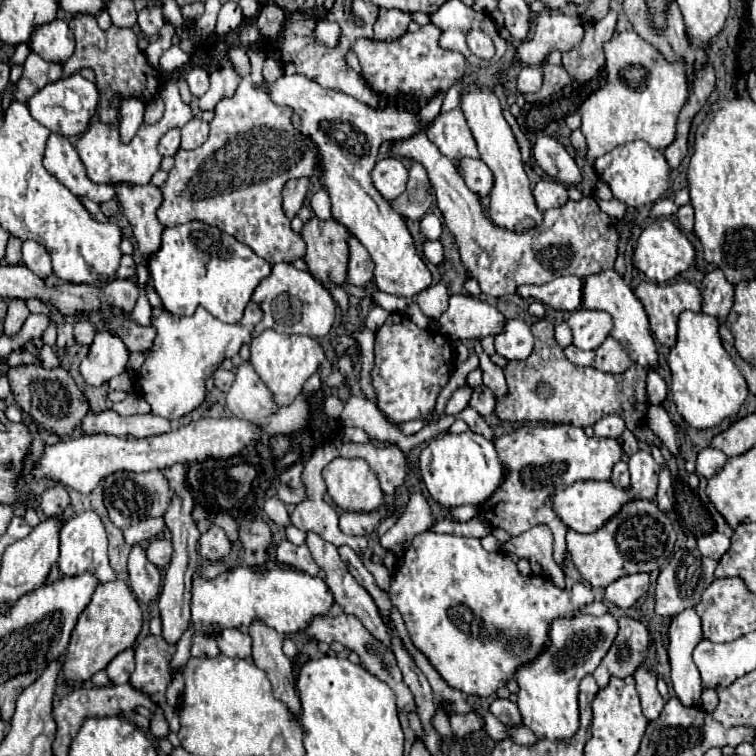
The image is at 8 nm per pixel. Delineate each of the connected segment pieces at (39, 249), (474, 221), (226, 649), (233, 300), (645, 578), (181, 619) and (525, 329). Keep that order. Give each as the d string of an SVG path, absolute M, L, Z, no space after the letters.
M33 240L23 242L23 264L41 278L53 274L49 252L41 244L37 244Z
M415 134L409 140L395 142L391 148L395 154L417 160L425 166L437 196L437 208L459 244L461 262L467 268L467 274L479 280L485 296L511 296L523 284L539 286L565 274L589 276L615 264L619 234L611 228L613 220L599 210L593 198L581 198L579 202L569 200L561 208L547 210L539 226L517 234L501 226L493 226L493 222L483 214L479 196L465 186L455 162L445 158L437 146L429 142L427 134Z
M223 630L217 636L217 646L221 654L229 658L249 658L251 656L251 638L249 634L241 634L239 630Z
M187 222L163 230L163 242L159 250L149 256L147 270L155 292L163 300L163 308L169 310L171 314L193 316L195 308L201 304L205 310L209 310L213 316L217 316L223 322L239 322L247 302L253 296L253 290L265 276L269 276L271 264L259 258L249 246L237 244L233 236L221 232L219 228L211 228L203 222Z
M631 574L611 582L605 588L605 598L619 608L631 608L649 588L649 574Z
M173 464L171 468L165 468L163 470L165 478L169 480L169 488L173 490L173 496L171 496L171 502L169 502L169 508L163 516L169 532L171 532L171 540L173 540L173 560L167 568L167 574L165 574L165 582L163 582L163 590L161 590L161 596L159 596L159 616L161 616L161 624L163 624L163 638L165 642L169 642L171 646L175 646L181 636L185 634L185 630L191 626L191 610L189 610L189 604L191 604L191 580L193 580L193 574L197 570L197 540L199 540L199 530L195 528L195 522L193 522L193 508L195 508L195 500L193 500L193 494L191 494L191 488L187 484L187 472L185 472L185 466L183 464Z
M505 320L503 332L495 336L495 350L507 360L525 360L533 350L531 328L523 320Z

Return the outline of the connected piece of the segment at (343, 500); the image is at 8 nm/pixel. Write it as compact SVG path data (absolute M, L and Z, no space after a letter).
M335 458L325 466L323 478L331 500L341 510L373 512L383 504L383 490L377 474L361 458Z

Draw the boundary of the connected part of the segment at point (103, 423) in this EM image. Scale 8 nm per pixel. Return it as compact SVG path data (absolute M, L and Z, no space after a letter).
M105 410L99 414L89 412L81 422L81 432L89 434L111 434L111 436L135 436L149 438L167 434L171 430L171 422L161 416L143 414L143 416L121 416L115 410Z

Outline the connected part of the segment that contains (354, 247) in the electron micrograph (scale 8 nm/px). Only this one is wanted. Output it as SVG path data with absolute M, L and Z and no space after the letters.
M349 238L349 272L347 280L353 286L369 288L373 280L373 260L369 258L369 252L357 238Z

